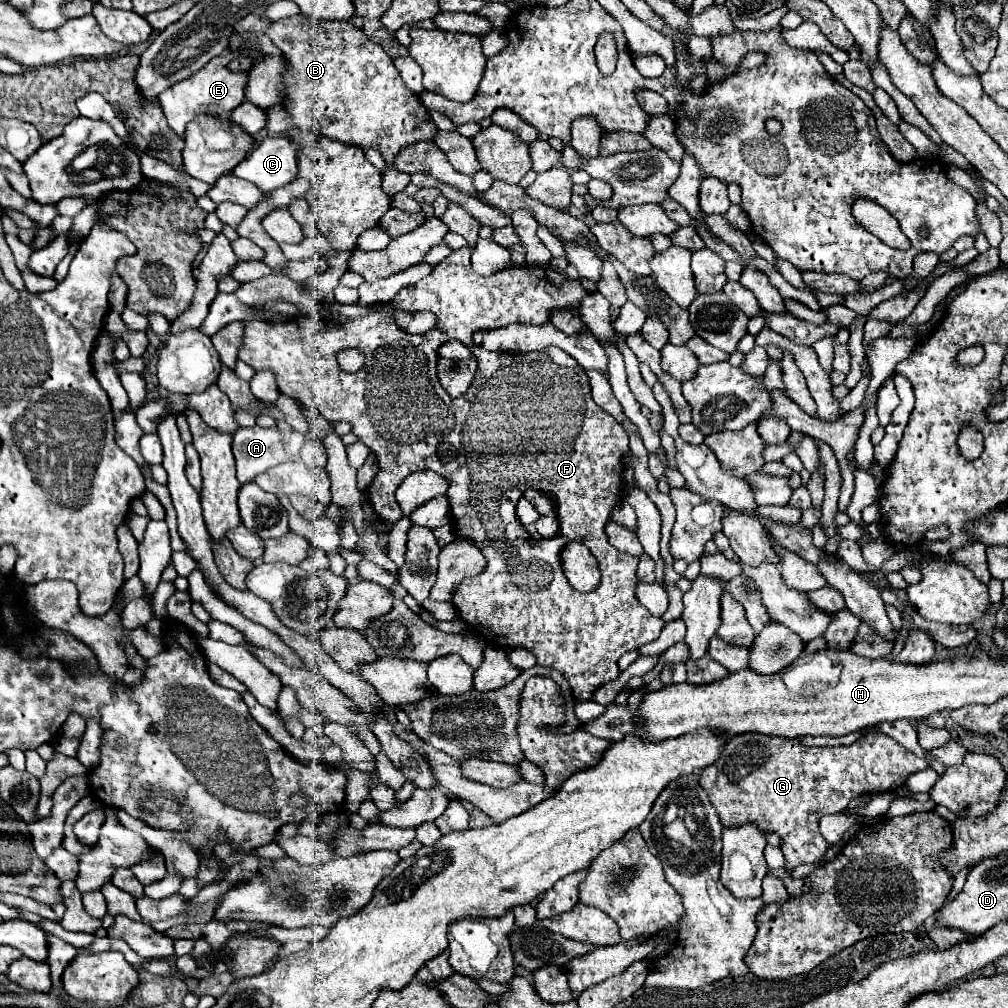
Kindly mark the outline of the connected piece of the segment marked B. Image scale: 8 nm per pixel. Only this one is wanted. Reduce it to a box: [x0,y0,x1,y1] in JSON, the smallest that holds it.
[234,14,438,166]

